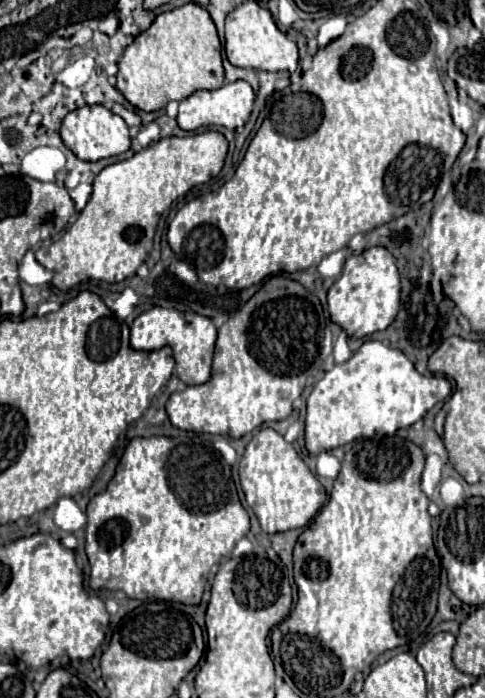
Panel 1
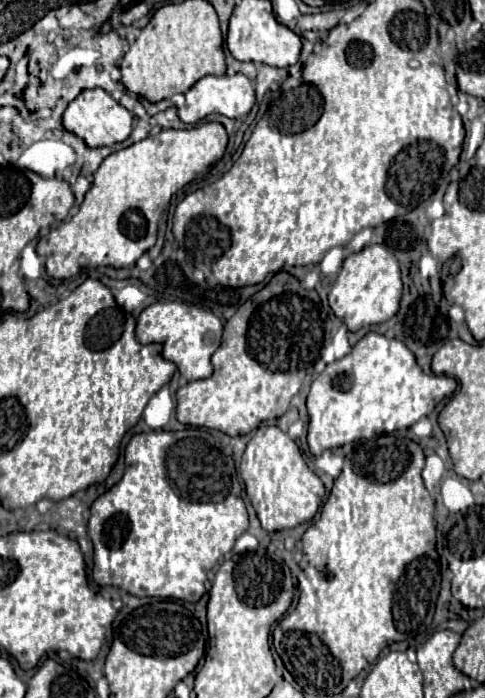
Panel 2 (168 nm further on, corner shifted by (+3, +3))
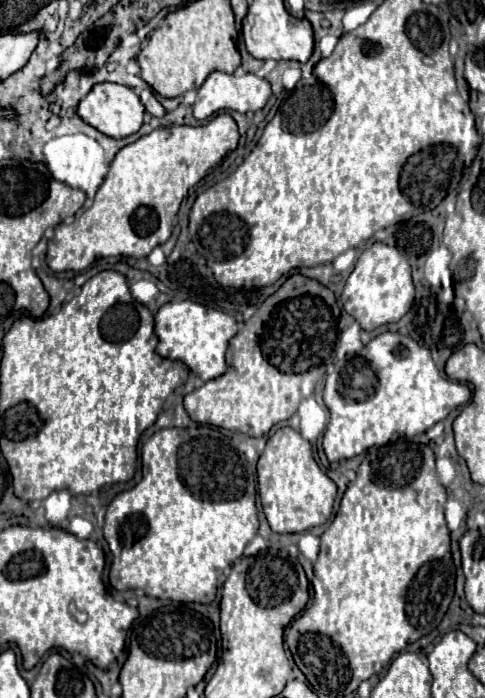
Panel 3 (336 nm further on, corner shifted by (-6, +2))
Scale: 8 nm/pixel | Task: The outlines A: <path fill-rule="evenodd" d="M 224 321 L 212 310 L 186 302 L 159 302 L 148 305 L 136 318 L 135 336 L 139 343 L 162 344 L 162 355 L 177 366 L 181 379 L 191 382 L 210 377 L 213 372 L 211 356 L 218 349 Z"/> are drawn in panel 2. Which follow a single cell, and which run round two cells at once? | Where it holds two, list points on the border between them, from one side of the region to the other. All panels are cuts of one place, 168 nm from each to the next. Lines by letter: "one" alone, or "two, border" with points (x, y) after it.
A: one

